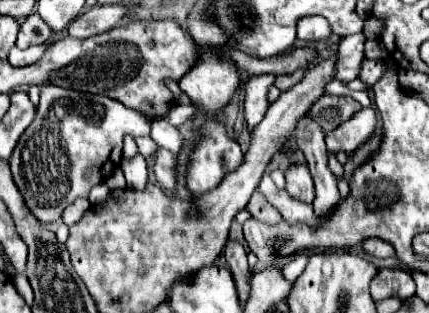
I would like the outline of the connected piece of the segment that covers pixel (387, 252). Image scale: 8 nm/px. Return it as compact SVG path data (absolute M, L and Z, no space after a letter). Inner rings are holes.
M371 238L363 242L363 250L375 258L395 258L395 248L389 242Z

